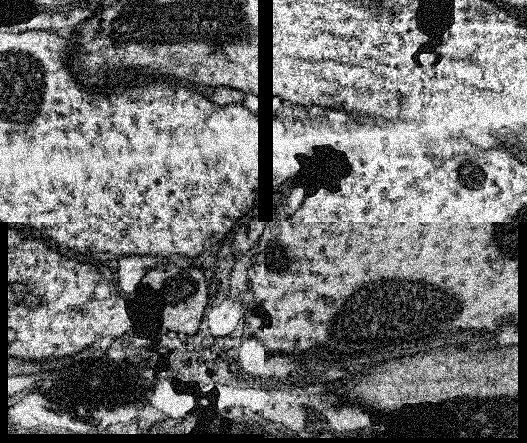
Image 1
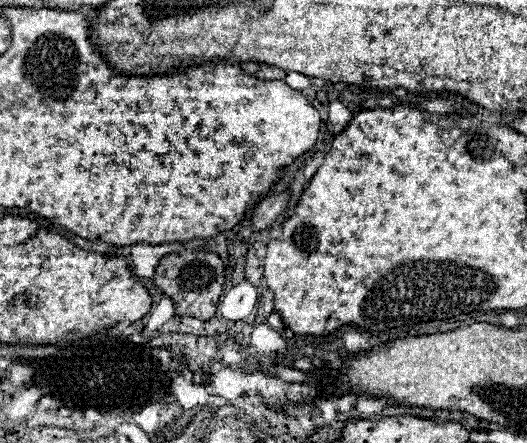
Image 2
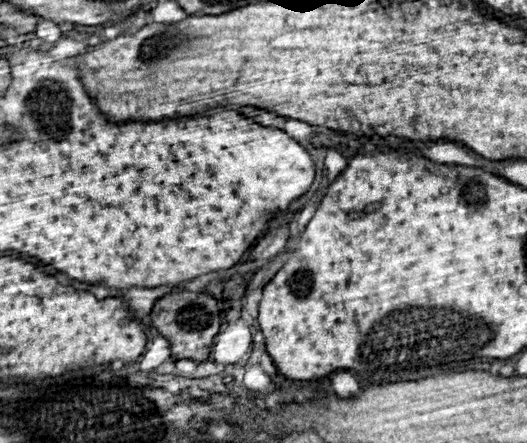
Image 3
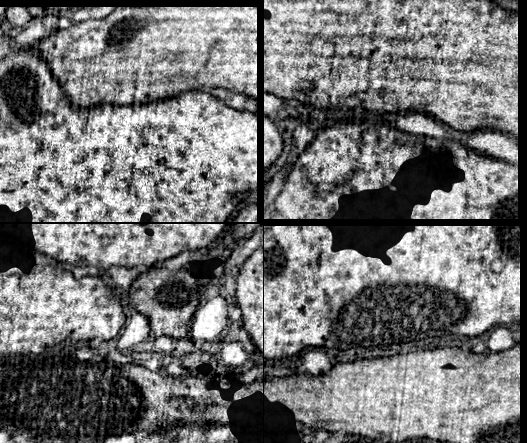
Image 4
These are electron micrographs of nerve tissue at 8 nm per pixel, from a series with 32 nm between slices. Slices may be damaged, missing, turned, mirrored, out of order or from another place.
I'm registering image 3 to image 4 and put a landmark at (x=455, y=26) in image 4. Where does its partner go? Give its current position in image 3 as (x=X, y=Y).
(x=487, y=55)

